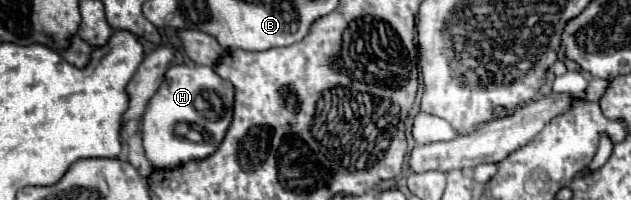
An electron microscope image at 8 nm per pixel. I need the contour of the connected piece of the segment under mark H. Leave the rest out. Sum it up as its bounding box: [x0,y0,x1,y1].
[142,66,234,168]

